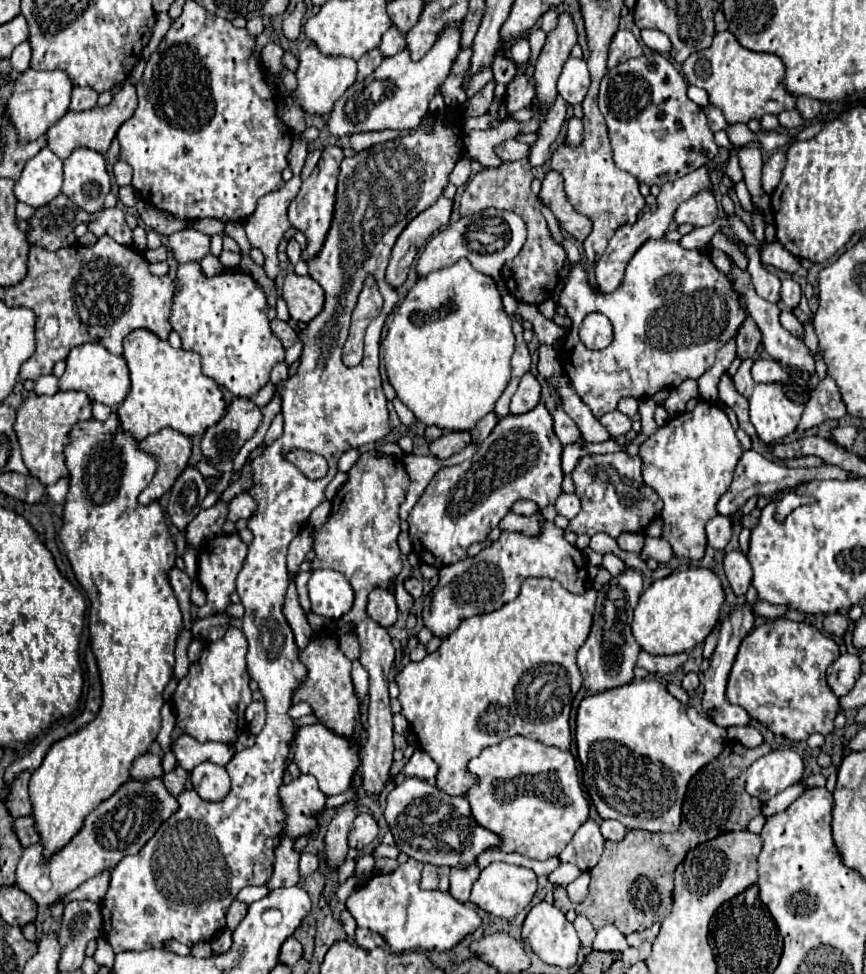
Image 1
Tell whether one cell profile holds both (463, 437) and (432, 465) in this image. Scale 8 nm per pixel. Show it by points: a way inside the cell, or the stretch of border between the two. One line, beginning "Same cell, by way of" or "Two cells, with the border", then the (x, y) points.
Two cells, with the border (431, 454), (441, 460), (446, 460), (457, 455), (472, 443)

